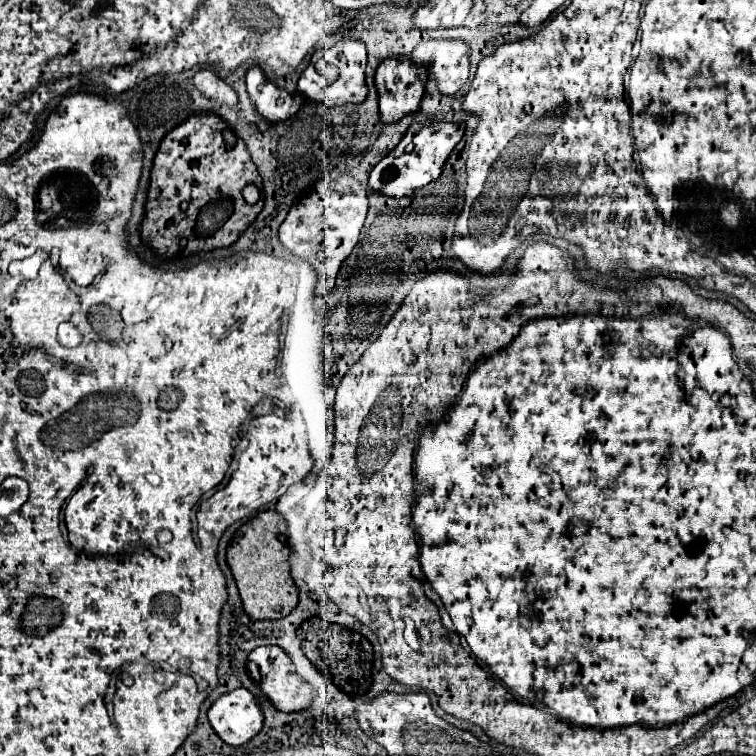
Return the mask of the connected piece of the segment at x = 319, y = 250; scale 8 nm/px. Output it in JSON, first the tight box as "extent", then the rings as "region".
{"extent":[280,177,368,297],"region":[[[352,177],[320,181],[314,193],[300,199],[288,211],[280,227],[280,241],[292,255],[306,259],[314,267],[316,297],[324,297],[334,289],[340,265],[360,241],[366,211],[368,211],[368,189]]]}

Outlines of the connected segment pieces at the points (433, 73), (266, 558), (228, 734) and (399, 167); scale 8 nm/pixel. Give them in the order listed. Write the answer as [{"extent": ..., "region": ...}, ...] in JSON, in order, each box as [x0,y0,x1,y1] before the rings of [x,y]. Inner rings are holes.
[{"extent":[412,41,468,95],"region":[[[428,41],[412,51],[414,63],[430,71],[430,79],[438,81],[442,95],[454,95],[468,81],[468,55],[466,45],[460,41]]]},{"extent":[226,509,298,619],"region":[[[272,509],[258,513],[232,537],[226,559],[238,585],[242,607],[252,619],[282,619],[298,603],[298,589],[290,577],[286,551],[286,521]]]},{"extent":[208,689,262,745],"region":[[[246,689],[218,697],[208,709],[210,727],[228,745],[242,745],[262,729],[262,711]]]},{"extent":[368,123,464,197],"region":[[[412,123],[396,149],[388,153],[370,173],[368,187],[374,193],[388,195],[388,197],[410,197],[414,191],[426,187],[428,183],[436,181],[442,175],[442,167],[446,165],[452,149],[464,135],[464,125],[456,123]]]}]

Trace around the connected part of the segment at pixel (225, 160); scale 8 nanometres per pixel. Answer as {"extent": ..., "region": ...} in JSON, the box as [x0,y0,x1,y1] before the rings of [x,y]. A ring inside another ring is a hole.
{"extent":[140,113,264,259],"region":[[[212,113],[190,117],[170,131],[160,143],[150,173],[152,183],[148,185],[140,239],[144,247],[152,247],[164,259],[230,247],[264,205],[262,199],[256,205],[244,201],[242,189],[254,183],[262,191],[262,179],[242,139]],[[184,201],[188,203],[186,211],[180,209]]]}

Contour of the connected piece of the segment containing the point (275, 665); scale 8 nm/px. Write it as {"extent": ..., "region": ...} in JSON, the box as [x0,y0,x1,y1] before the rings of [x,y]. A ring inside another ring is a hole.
{"extent":[248,645,314,713],"region":[[[264,645],[250,651],[248,661],[256,663],[260,669],[260,691],[270,699],[270,703],[284,713],[302,711],[312,703],[314,687],[302,681],[290,657],[276,645]]]}

